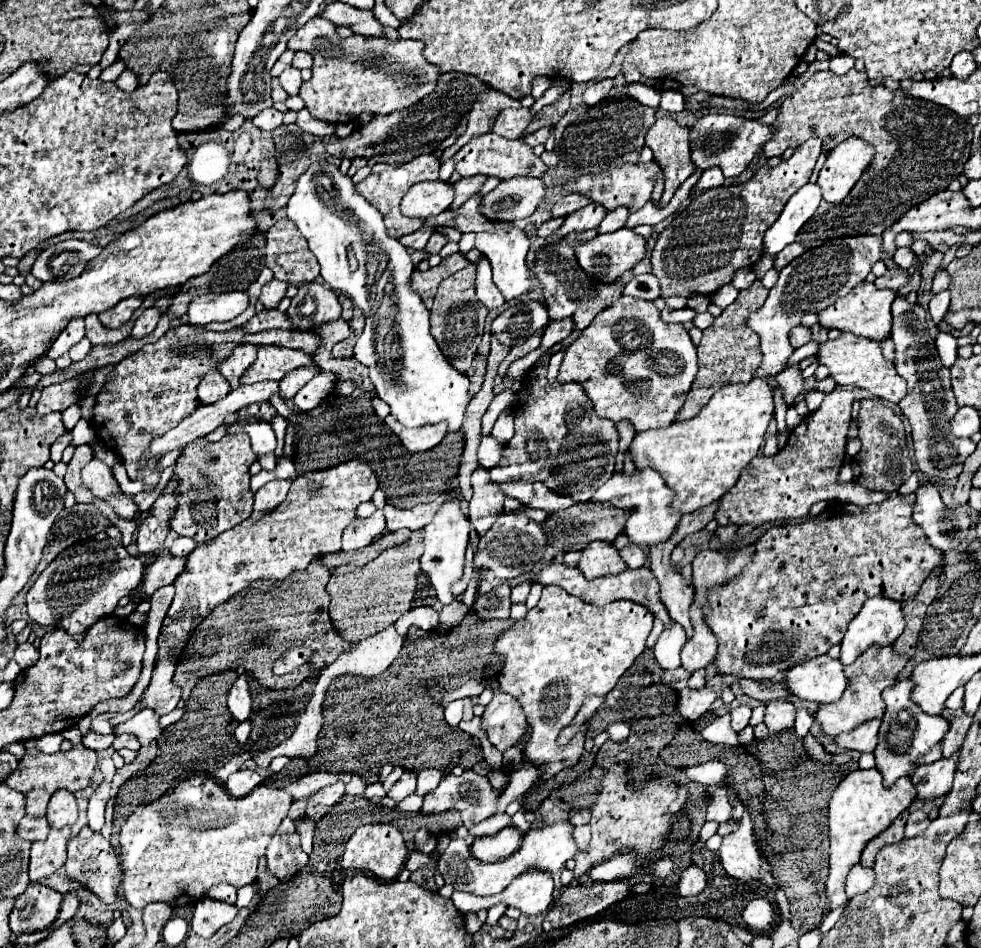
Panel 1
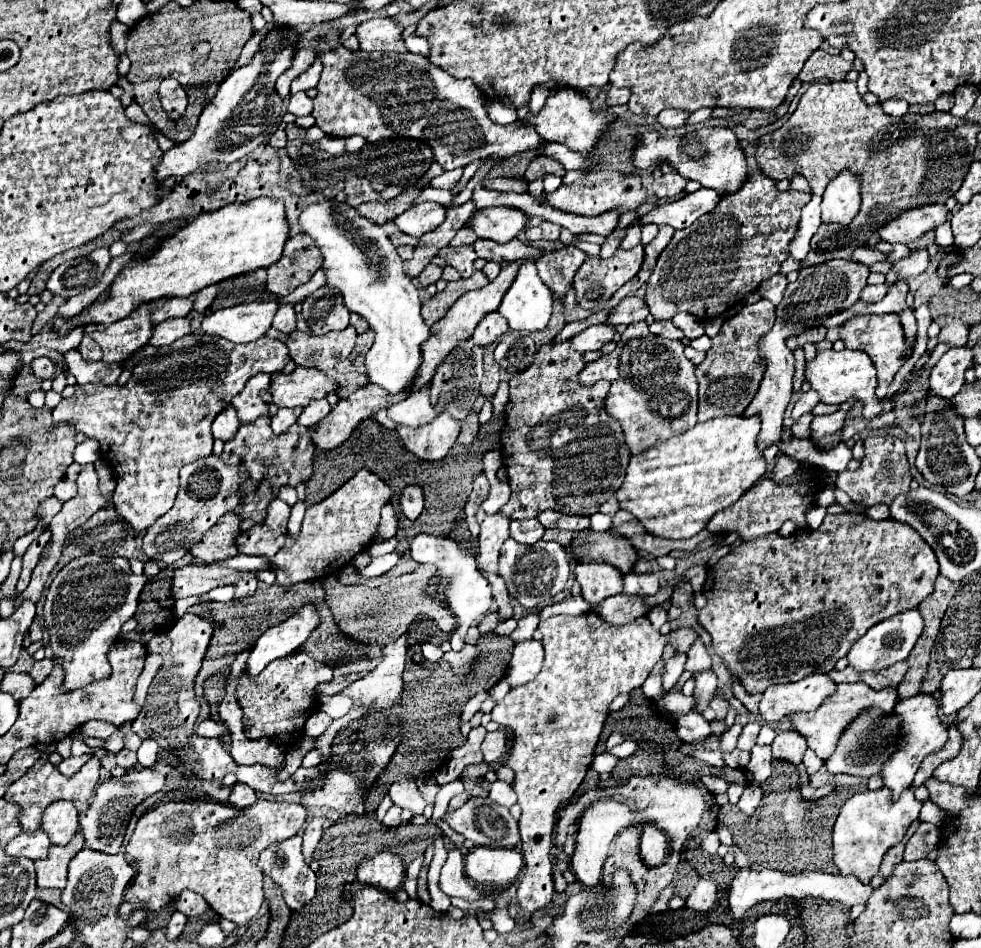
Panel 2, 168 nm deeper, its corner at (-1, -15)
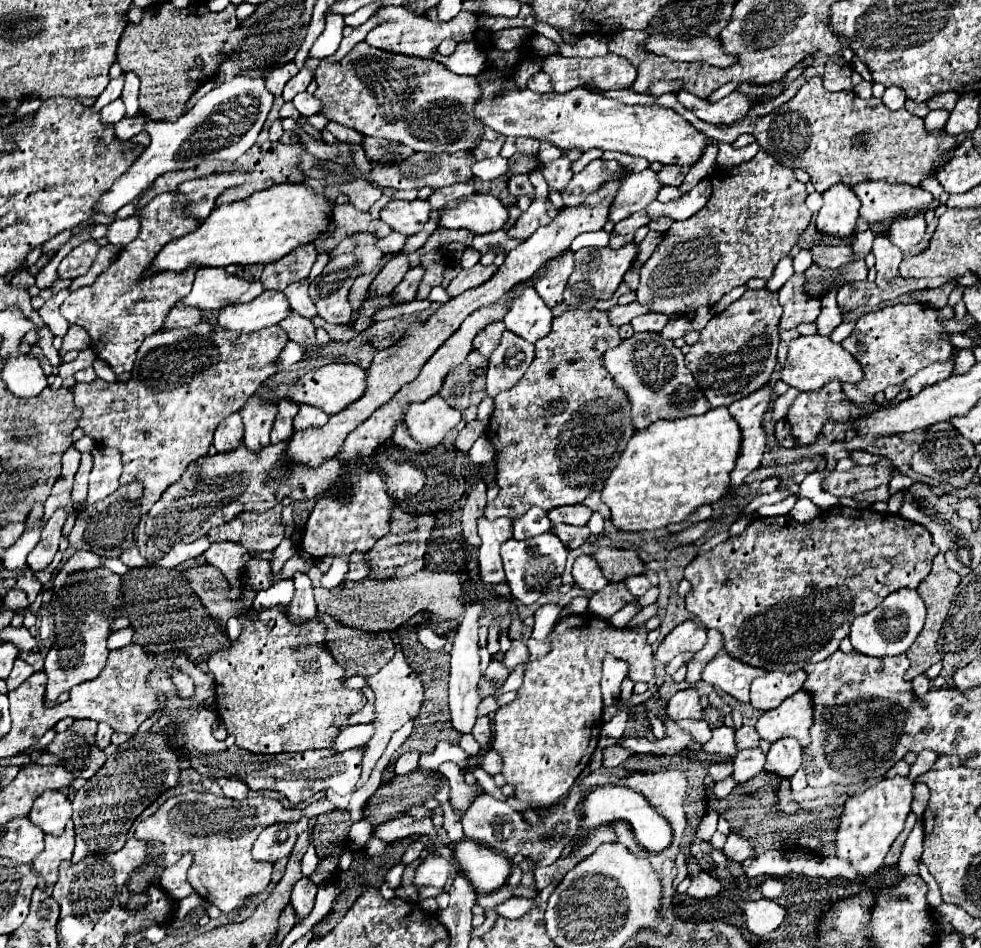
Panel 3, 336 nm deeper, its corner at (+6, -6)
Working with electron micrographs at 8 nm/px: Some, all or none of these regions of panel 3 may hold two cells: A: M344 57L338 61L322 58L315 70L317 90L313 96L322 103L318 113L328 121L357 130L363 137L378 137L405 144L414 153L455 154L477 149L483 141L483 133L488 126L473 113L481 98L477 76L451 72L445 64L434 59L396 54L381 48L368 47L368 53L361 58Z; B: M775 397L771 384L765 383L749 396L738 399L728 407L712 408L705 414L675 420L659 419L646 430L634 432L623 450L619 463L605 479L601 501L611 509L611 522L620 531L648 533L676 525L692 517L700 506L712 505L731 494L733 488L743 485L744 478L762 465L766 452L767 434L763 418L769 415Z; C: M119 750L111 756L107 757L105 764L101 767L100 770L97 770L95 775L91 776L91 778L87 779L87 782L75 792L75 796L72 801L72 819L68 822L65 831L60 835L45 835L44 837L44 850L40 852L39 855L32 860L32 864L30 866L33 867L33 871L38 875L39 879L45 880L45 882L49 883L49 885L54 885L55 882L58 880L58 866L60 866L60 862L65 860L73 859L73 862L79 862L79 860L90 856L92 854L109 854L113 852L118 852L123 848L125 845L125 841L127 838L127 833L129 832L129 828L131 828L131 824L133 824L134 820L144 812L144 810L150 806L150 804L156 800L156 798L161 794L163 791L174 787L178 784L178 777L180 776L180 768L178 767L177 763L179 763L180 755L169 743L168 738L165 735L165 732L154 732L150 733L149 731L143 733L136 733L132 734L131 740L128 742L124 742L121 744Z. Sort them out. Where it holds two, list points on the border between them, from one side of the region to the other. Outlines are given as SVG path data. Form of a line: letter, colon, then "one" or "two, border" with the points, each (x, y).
A: one
B: two, border (728, 407), (741, 432), (740, 451), (729, 474), (733, 487)
C: two, border (71, 819), (74, 838), (72, 858)

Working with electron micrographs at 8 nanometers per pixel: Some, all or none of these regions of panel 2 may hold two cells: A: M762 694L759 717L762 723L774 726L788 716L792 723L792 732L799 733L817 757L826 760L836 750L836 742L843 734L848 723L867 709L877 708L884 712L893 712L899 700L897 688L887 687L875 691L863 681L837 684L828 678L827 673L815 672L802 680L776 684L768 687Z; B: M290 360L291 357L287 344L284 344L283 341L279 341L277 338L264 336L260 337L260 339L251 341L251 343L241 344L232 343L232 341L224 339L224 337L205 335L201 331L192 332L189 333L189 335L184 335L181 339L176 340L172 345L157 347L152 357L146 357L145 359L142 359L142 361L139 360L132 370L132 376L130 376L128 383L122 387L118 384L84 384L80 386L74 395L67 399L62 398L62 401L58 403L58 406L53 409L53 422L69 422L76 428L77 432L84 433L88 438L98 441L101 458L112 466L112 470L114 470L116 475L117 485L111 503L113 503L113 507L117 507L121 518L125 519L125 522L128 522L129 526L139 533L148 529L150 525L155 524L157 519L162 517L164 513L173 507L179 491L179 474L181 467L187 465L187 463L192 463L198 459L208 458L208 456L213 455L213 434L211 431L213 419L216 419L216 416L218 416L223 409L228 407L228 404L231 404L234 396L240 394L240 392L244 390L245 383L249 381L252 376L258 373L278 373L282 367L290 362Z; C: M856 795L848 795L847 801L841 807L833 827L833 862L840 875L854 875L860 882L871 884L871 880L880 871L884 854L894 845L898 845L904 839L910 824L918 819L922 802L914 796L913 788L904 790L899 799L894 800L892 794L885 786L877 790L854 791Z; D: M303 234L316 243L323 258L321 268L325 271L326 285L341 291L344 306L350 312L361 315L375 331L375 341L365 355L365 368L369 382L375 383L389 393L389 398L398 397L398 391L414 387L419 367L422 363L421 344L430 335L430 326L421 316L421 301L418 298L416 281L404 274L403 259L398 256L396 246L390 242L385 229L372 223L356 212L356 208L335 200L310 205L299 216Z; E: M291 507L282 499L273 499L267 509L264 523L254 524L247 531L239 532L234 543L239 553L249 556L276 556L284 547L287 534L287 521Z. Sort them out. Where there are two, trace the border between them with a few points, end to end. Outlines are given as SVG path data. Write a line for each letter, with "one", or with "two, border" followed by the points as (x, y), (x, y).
A: two, border (837, 684), (831, 694), (814, 710), (786, 715)
B: one
C: one
D: one
E: one

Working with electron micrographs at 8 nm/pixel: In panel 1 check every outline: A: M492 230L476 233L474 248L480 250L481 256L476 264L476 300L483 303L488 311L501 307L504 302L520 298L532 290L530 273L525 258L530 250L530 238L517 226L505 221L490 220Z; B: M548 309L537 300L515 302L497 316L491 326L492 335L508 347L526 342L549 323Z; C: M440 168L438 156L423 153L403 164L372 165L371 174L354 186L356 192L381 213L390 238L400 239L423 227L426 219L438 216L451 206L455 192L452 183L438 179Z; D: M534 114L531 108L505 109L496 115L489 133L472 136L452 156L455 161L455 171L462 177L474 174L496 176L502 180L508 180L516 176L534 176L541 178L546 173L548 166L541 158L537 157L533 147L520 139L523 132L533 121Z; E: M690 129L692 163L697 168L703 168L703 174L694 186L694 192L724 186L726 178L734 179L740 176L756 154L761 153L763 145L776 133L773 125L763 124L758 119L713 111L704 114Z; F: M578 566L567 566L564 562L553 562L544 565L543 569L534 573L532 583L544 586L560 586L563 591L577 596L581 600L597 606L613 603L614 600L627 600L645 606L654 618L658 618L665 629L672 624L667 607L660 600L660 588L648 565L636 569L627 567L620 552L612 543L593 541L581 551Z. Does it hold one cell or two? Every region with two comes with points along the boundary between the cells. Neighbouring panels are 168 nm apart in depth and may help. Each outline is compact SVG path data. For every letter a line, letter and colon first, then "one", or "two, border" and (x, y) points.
A: two, border (483, 255), (490, 265), (491, 279), (505, 300)
B: one
C: two, border (437, 179), (415, 183), (400, 199), (399, 208), (405, 215), (424, 220)
D: two, border (490, 130), (504, 137), (519, 139)
E: two, border (703, 168), (706, 166), (717, 166), (725, 178)
F: two, border (578, 566), (578, 569), (587, 578), (613, 574), (627, 568)

